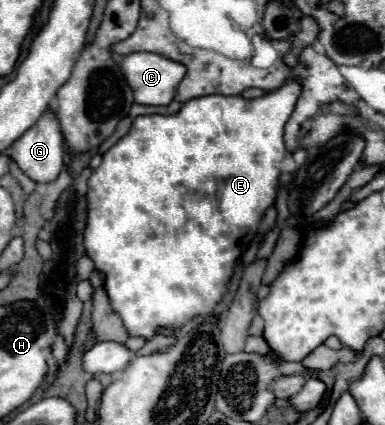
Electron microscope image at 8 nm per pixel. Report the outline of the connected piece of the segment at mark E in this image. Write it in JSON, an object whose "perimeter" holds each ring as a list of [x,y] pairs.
{"perimeter":[[[288,78],[280,90],[274,90],[270,94],[264,94],[254,100],[244,100],[242,96],[222,96],[222,94],[210,94],[204,98],[194,98],[186,102],[178,114],[172,116],[138,116],[134,118],[134,124],[130,132],[120,138],[104,156],[102,164],[92,172],[88,180],[88,224],[84,232],[84,246],[88,256],[94,260],[96,270],[106,274],[104,288],[108,292],[108,298],[112,302],[112,308],[120,314],[124,320],[124,326],[128,328],[130,336],[144,336],[152,338],[158,326],[182,326],[194,316],[206,316],[210,314],[216,304],[222,300],[222,294],[226,290],[226,284],[232,276],[232,266],[244,252],[244,246],[250,244],[254,238],[260,218],[268,206],[276,200],[276,184],[280,174],[280,162],[284,160],[286,148],[284,148],[284,126],[288,118],[294,112],[294,106],[298,102],[298,96],[302,92],[302,84],[298,78]]]}

